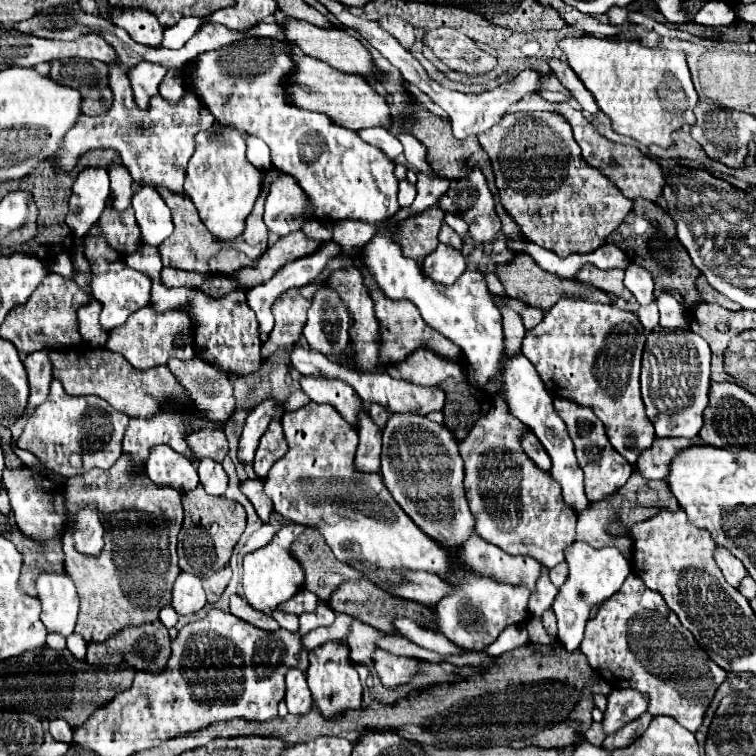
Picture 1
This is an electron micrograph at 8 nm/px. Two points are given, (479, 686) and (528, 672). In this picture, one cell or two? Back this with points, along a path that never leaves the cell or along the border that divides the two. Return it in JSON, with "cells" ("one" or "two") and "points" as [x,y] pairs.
{"cells":"one","points":[[504,680]]}

